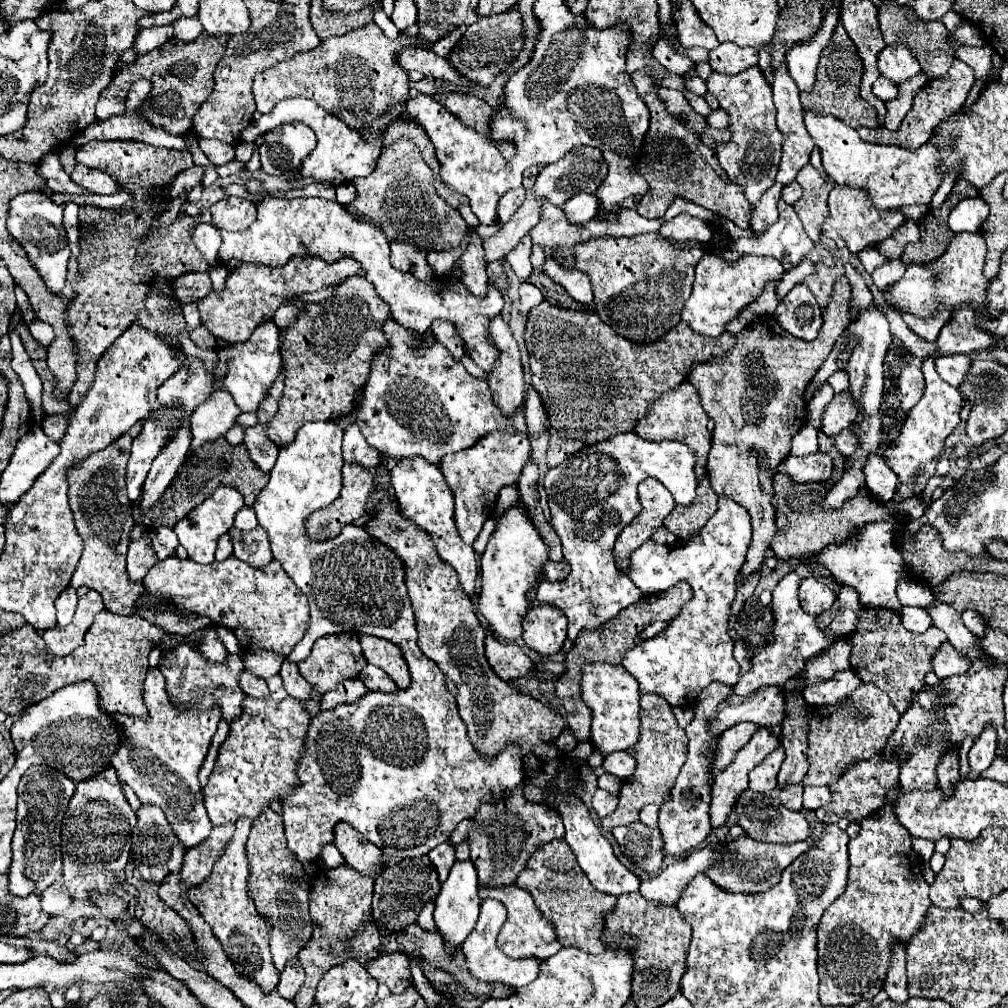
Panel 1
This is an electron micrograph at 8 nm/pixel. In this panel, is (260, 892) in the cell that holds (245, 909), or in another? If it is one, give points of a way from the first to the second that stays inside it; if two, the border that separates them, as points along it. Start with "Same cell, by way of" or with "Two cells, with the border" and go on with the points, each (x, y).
Two cells, with the border (247, 858), (250, 868), (248, 881), (249, 896), (253, 899), (257, 910), (271, 921), (270, 949), (273, 962), (279, 973)

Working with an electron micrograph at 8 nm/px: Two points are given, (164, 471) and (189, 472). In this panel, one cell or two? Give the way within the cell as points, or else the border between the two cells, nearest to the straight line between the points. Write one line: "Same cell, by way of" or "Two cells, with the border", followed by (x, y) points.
Two cells, with the border (161, 499), (161, 496), (166, 493), (167, 488), (172, 484), (174, 477), (177, 475), (179, 468), (184, 464), (184, 461), (186, 461), (188, 455)

